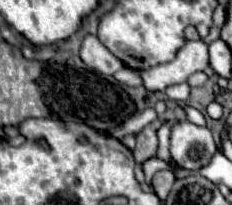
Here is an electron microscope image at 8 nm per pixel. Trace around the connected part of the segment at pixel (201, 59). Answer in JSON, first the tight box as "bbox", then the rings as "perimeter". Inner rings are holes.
{"bbox":[145,41,209,91],"perimeter":[[[187,41],[173,61],[145,71],[145,87],[147,91],[165,91],[171,85],[185,83],[189,75],[205,71],[207,65],[209,65],[207,45],[203,41]]]}

